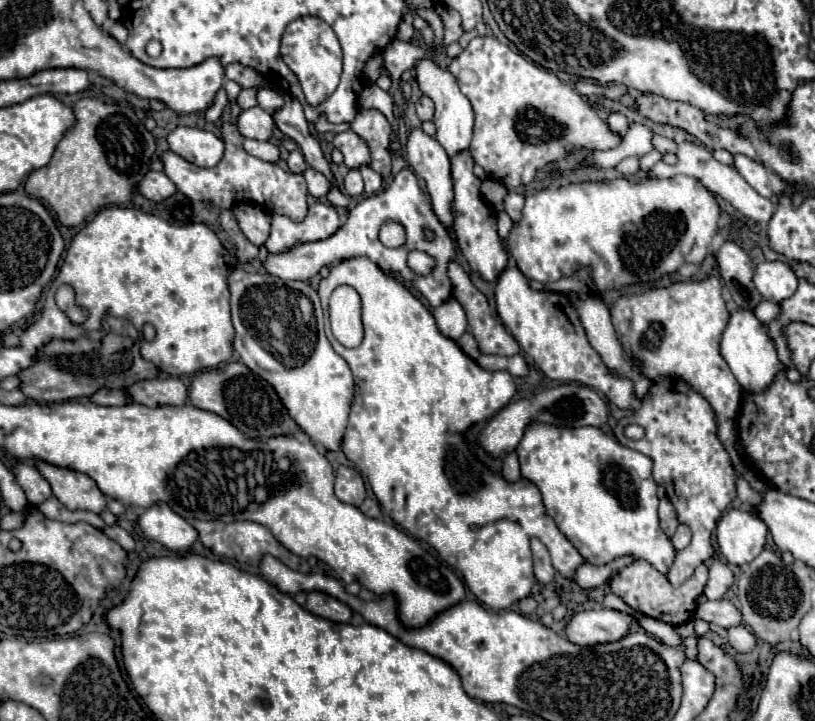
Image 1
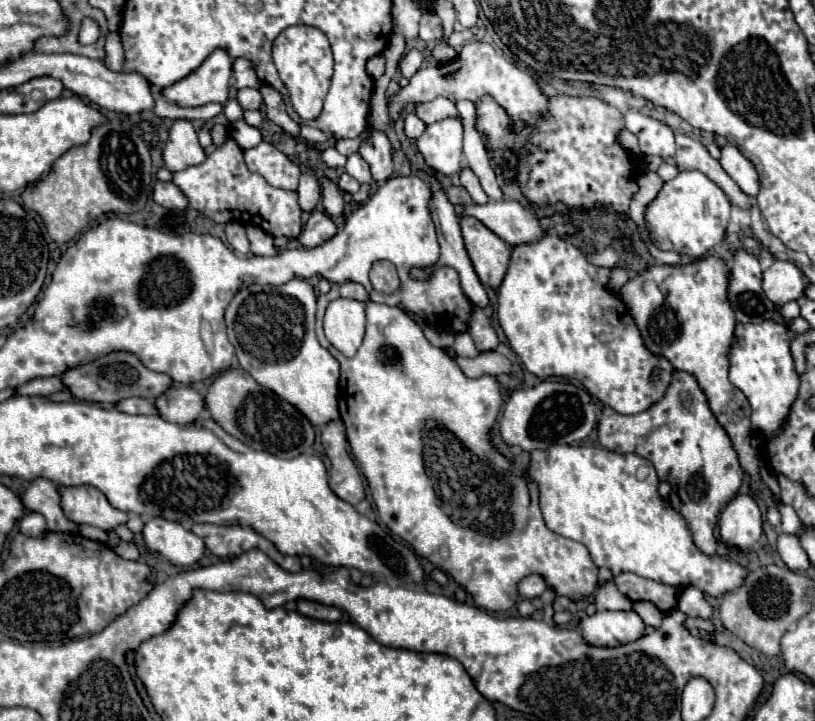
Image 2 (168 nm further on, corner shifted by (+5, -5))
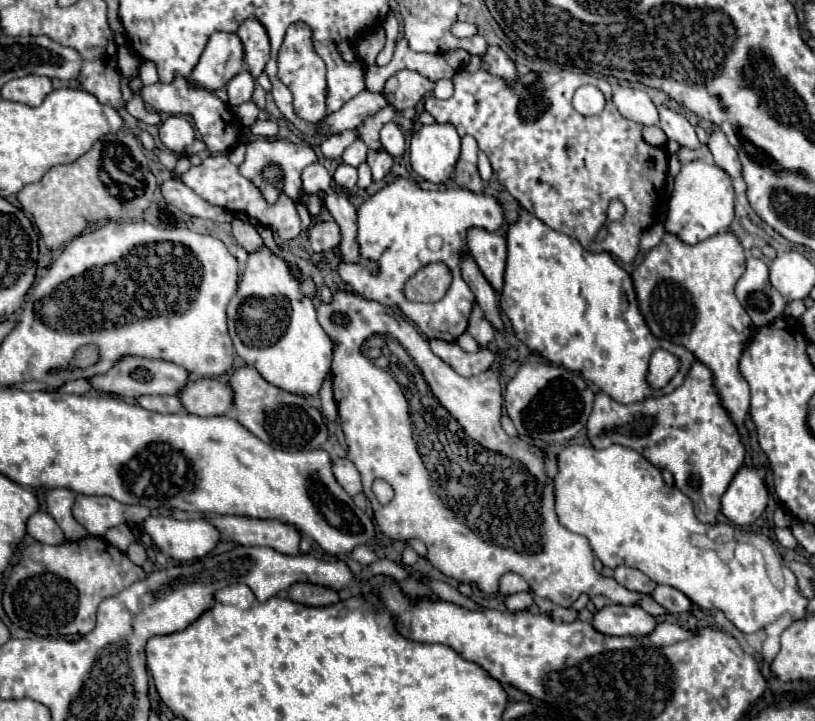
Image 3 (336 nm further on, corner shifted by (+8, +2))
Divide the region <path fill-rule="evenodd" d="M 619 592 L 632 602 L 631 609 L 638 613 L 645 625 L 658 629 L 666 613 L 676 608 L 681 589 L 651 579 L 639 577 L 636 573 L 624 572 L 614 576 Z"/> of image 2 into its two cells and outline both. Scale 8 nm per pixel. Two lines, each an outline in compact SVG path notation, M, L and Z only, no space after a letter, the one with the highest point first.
M624 572L614 576L614 583L619 592L634 601L649 601L663 614L672 612L676 608L677 598L681 589L651 579L639 577L636 573Z
M634 601L632 602L631 609L638 613L638 616L641 617L645 625L649 625L655 629L659 628L665 617L661 609L654 604L650 604L649 601Z

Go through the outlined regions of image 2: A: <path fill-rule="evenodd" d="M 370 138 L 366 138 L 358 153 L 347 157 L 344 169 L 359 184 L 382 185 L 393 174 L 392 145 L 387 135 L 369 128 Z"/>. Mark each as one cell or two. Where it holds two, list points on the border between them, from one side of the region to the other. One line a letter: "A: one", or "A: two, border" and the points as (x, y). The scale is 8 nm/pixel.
A: two, border (358, 153), (368, 165), (370, 175), (375, 184)

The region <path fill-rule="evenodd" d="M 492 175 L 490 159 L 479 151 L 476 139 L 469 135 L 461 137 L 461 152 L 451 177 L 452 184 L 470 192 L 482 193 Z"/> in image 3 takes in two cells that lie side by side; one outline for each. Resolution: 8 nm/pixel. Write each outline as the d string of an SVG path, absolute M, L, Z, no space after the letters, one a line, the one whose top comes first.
M469 135L461 137L461 152L456 161L451 182L454 186L470 192L482 193L486 184L477 167L477 152L479 148L474 137Z
M477 152L477 167L485 184L489 182L493 175L493 169L490 163L490 159L484 152Z

